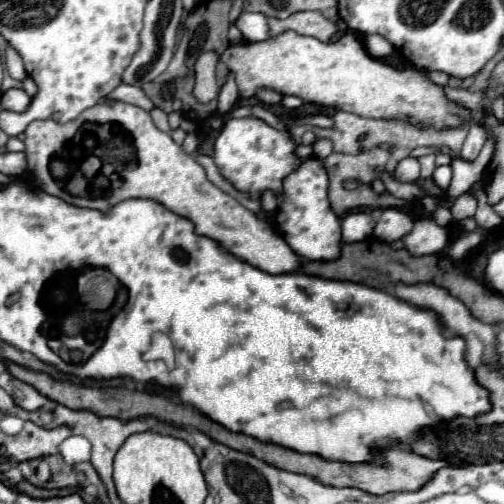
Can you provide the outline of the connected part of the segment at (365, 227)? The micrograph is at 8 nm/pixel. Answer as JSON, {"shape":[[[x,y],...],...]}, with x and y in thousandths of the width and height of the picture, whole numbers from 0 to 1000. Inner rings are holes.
{"shape":[[[700,421],[677,437],[681,480],[716,480],[740,464],[744,433],[732,421]]]}

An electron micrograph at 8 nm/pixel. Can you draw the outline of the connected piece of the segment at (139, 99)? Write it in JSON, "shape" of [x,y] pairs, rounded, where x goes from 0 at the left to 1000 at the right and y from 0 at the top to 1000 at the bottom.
{"shape":[[[256,167],[232,171],[232,179],[224,179],[224,187],[216,187],[216,194],[240,198],[240,202],[252,202],[252,206],[264,206],[264,210],[276,210],[276,214],[284,214],[288,222],[300,222],[300,218],[308,214],[304,202],[292,194],[292,187],[288,187],[280,175],[256,171]]]}

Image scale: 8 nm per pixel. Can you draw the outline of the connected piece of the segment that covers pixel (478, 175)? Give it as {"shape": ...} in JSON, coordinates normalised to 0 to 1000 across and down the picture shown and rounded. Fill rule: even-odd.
{"shape":[[[974,266],[974,270],[966,274],[954,306],[950,306],[938,321],[923,321],[919,329],[911,329],[911,313],[899,313],[899,321],[895,321],[899,357],[895,357],[891,373],[887,373],[891,389],[907,393],[907,389],[923,385],[923,381],[931,381],[935,365],[942,365],[946,357],[958,353],[958,341],[962,341],[970,317],[974,317],[974,310],[978,310],[978,298],[982,298],[982,270]]]}

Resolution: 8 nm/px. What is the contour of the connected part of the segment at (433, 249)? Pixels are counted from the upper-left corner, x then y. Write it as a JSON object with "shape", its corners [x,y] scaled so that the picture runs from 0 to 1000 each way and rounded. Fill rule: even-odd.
{"shape":[[[831,433],[823,437],[819,456],[800,472],[804,492],[819,508],[843,508],[843,504],[871,504],[887,480],[887,456],[867,448],[855,433]]]}

